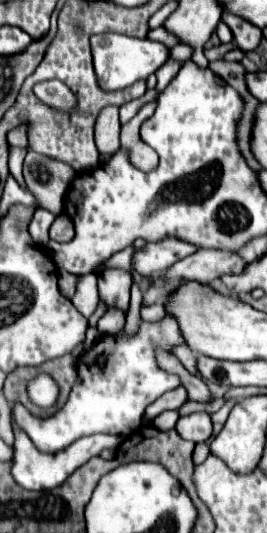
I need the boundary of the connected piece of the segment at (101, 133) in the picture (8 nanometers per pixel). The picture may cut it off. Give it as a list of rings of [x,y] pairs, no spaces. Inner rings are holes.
[[[108,106],[100,112],[100,118],[96,120],[94,138],[97,149],[103,154],[112,154],[118,150],[120,142],[120,120],[118,120],[118,108]]]

